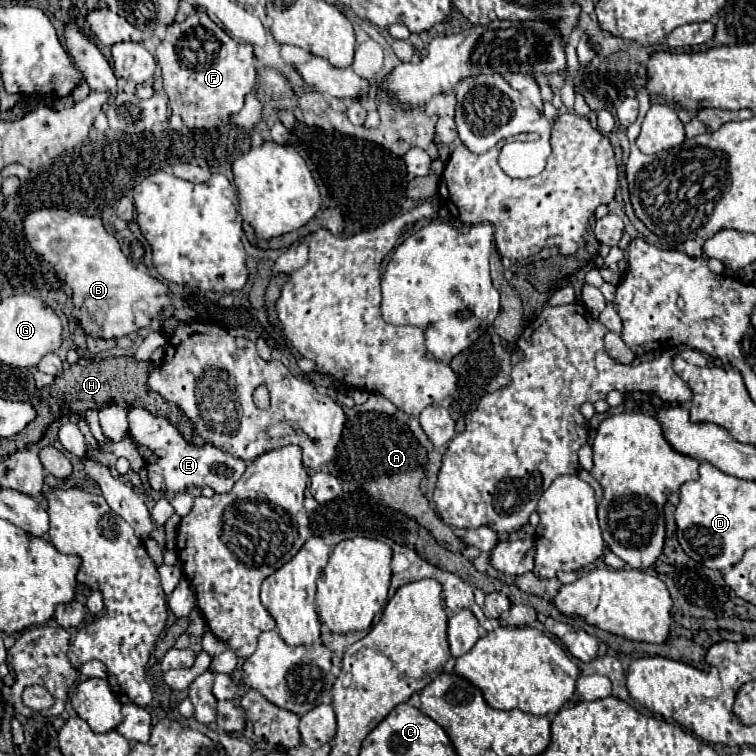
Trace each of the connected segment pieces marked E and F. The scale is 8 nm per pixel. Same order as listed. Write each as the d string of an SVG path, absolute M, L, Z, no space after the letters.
M132 405L126 407L126 413L128 413L130 439L142 447L148 447L158 457L154 465L146 465L148 483L152 491L180 493L190 487L210 485L216 493L228 493L232 485L242 477L246 469L246 463L242 459L236 459L230 453L216 449L212 443L204 443L204 445L188 443L166 417L156 417L148 409L132 407Z
M196 11L186 21L168 27L166 37L156 47L156 61L162 69L164 91L170 99L172 113L178 113L188 129L216 129L220 125L228 125L230 117L240 113L244 105L244 97L252 93L256 85L256 65L254 65L252 45L234 41L204 11Z

